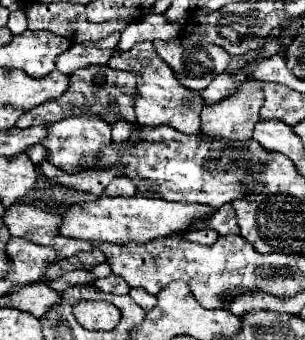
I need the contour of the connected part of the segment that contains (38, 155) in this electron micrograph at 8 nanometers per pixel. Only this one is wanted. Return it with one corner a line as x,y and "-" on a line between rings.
35,144
35,146
27,148
27,156
31,158
31,162
35,166
41,166
41,162
47,160
47,150
43,150
43,144

